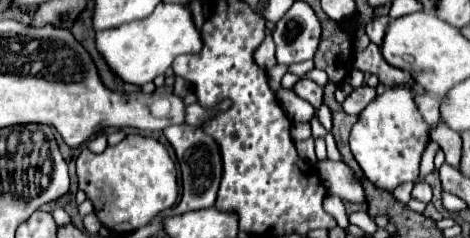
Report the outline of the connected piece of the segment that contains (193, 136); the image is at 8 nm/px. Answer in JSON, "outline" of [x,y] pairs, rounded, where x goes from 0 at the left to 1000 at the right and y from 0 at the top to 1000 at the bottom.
{"outline":[[[402,521],[360,529],[360,538],[351,538],[347,563],[364,597],[364,613],[372,622],[372,647],[377,647],[377,672],[385,697],[385,748],[389,748],[385,849],[372,874],[347,891],[347,908],[372,908],[372,899],[389,899],[402,882],[445,874],[445,857],[457,857],[466,765],[474,739],[474,672],[470,672],[466,605],[445,563],[436,563],[432,538],[411,538]]]}

